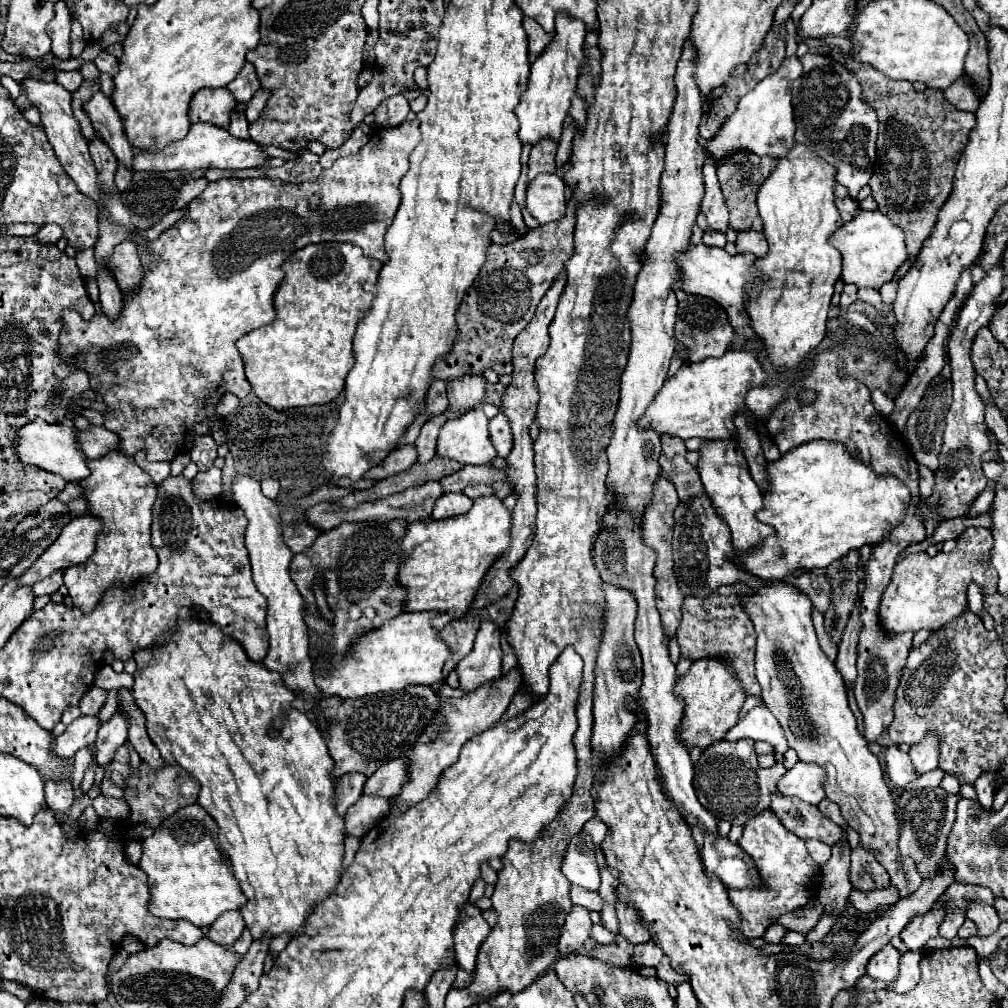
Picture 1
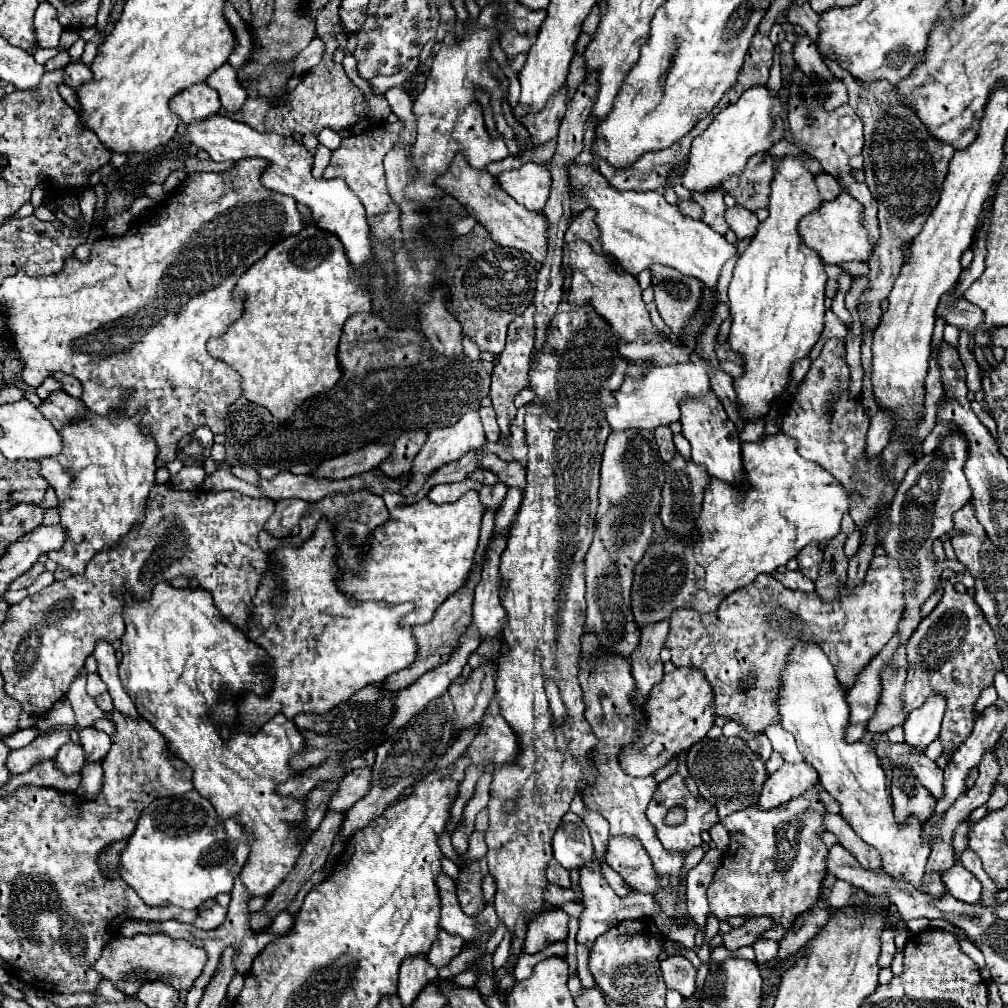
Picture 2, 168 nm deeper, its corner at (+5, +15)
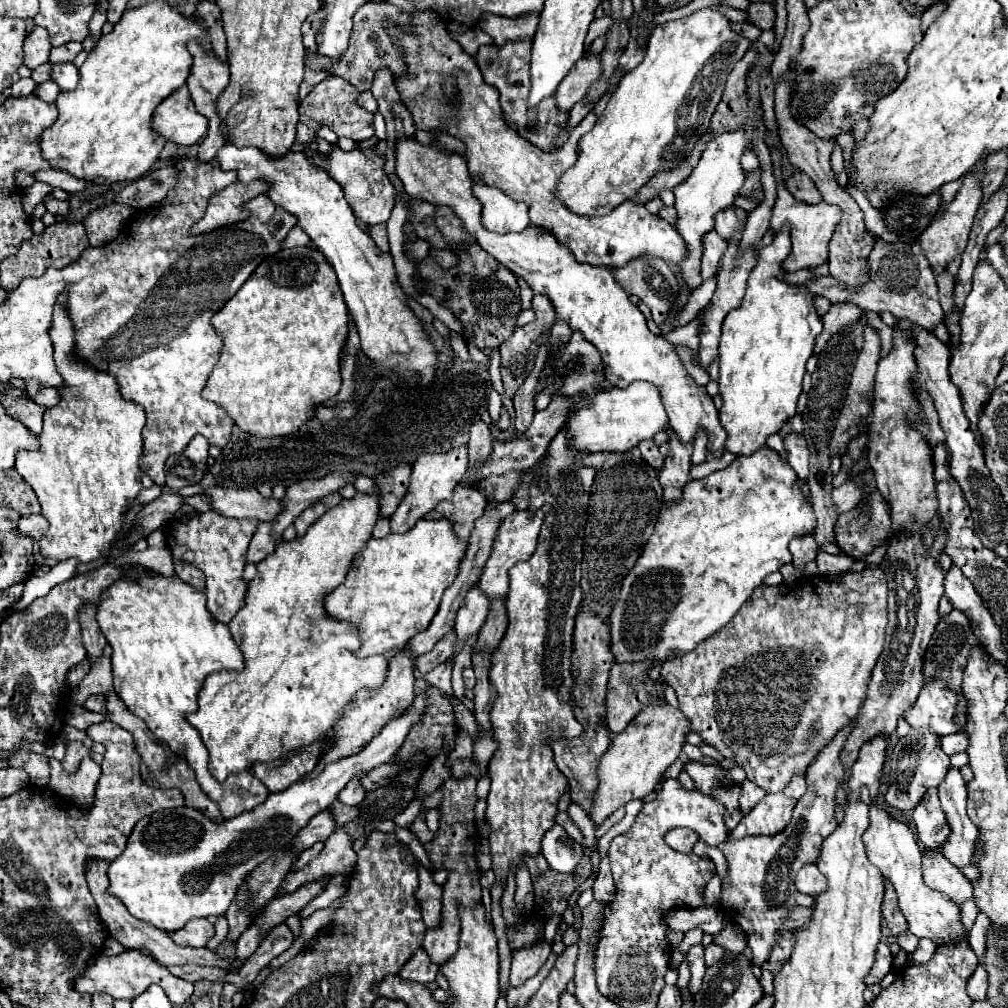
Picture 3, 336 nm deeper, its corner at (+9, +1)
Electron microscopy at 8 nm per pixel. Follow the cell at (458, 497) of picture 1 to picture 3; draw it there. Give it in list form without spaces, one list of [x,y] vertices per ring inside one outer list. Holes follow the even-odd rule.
[[[457,485],[453,491],[453,497],[449,501],[441,501],[427,519],[441,519],[447,515],[455,523],[457,535],[467,541],[469,533],[473,529],[473,521],[483,515],[483,509],[487,505],[487,499],[473,487],[461,487]]]

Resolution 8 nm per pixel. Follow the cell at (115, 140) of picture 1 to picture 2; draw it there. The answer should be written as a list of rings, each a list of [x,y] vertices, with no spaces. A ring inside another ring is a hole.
[[[71,59],[69,65],[65,65],[63,69],[63,83],[69,85],[71,89],[77,89],[81,83],[91,81],[91,69],[77,59]]]

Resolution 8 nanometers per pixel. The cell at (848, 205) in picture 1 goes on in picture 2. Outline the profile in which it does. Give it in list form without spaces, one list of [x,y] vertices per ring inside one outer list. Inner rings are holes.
[[[823,171],[815,173],[815,183],[817,183],[817,189],[821,193],[821,199],[825,199],[825,201],[837,197],[843,191],[839,181],[835,177],[831,177],[829,173],[823,173]]]

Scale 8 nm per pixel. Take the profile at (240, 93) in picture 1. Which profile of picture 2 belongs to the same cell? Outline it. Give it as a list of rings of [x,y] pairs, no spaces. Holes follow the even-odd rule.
[[[225,1],[225,19],[229,21],[229,25],[233,25],[231,29],[233,29],[233,35],[237,39],[237,45],[235,45],[233,53],[229,55],[229,63],[235,69],[241,69],[243,63],[247,63],[251,53],[253,53],[253,39],[251,39],[251,33],[247,29],[245,21],[239,17],[239,13],[235,11],[231,1]]]

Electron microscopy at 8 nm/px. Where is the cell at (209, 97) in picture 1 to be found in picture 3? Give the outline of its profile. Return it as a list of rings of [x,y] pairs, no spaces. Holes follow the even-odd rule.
[[[187,87],[171,93],[153,113],[153,129],[177,145],[197,143],[207,127],[209,121],[195,109]]]

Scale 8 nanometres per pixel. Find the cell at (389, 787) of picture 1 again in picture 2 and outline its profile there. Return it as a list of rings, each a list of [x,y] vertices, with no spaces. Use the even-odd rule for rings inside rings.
[[[353,769],[353,771],[349,771],[343,777],[343,781],[339,783],[337,791],[333,793],[333,799],[327,803],[327,811],[345,813],[359,797],[363,797],[367,793],[369,777],[371,777],[371,769]]]

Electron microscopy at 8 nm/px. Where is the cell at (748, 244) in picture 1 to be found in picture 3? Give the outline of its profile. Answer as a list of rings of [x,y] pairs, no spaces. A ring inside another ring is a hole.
[[[729,207],[715,215],[715,231],[727,241],[735,235],[735,231],[741,231],[745,223],[747,223],[747,211],[737,207]]]

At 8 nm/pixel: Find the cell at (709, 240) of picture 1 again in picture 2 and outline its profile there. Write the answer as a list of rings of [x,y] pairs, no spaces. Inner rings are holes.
[[[679,199],[677,207],[681,209],[683,215],[687,215],[691,219],[701,219],[701,207],[693,199]]]

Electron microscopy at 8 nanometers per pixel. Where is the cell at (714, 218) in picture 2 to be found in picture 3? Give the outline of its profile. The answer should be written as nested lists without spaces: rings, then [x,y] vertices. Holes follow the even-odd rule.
[[[717,231],[705,233],[703,257],[701,257],[701,275],[703,275],[703,279],[709,279],[709,277],[715,275],[717,265],[721,261],[721,255],[725,253],[725,249],[727,249],[727,241],[721,239],[717,235]]]

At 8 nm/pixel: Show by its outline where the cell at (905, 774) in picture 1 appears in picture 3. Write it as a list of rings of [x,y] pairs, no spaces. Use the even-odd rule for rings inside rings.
[[[937,788],[927,790],[924,800],[913,811],[919,841],[931,849],[941,847],[949,837],[949,825],[945,823],[945,811],[941,811]]]

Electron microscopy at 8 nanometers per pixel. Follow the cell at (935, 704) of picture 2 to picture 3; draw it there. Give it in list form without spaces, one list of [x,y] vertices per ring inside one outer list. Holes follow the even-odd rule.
[[[933,679],[933,683],[927,683],[917,701],[913,703],[913,707],[905,713],[905,719],[907,723],[917,729],[917,731],[933,731],[935,735],[949,735],[949,733],[955,733],[957,729],[953,727],[953,715],[955,715],[955,707],[957,707],[957,695],[939,679]]]

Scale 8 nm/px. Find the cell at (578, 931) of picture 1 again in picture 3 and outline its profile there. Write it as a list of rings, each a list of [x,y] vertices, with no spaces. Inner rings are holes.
[[[545,939],[533,943],[531,947],[523,947],[523,949],[513,951],[509,985],[511,987],[523,985],[529,977],[533,977],[543,967],[543,963],[547,961],[549,955],[551,955],[551,943],[547,943]]]

